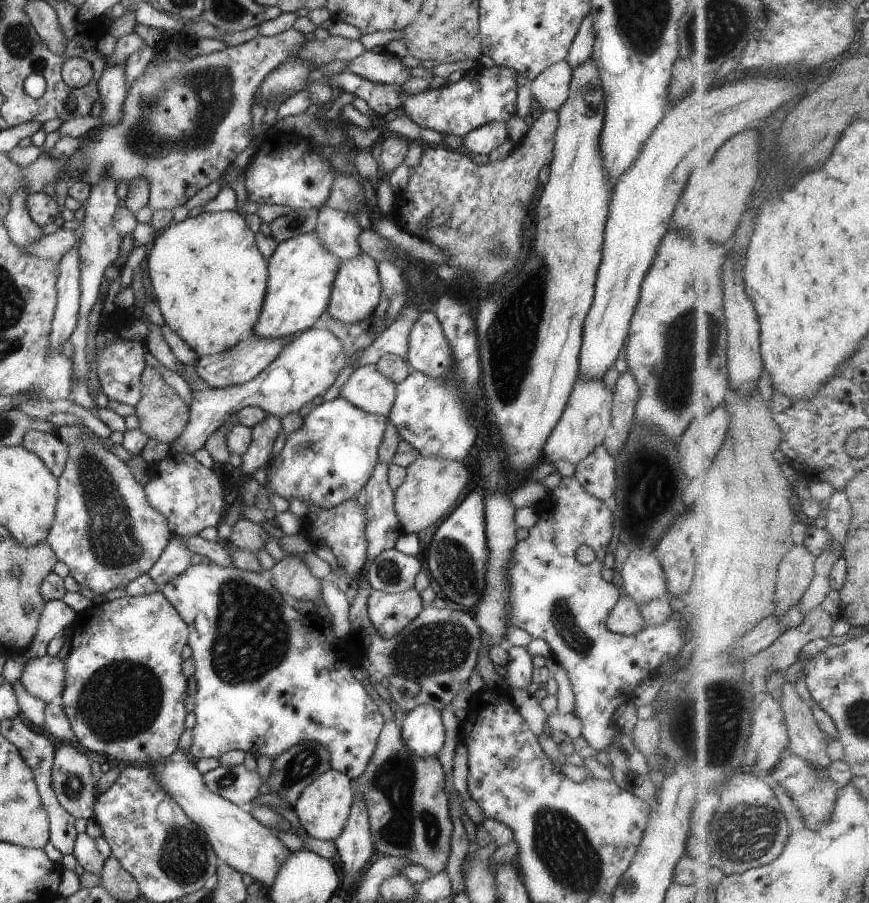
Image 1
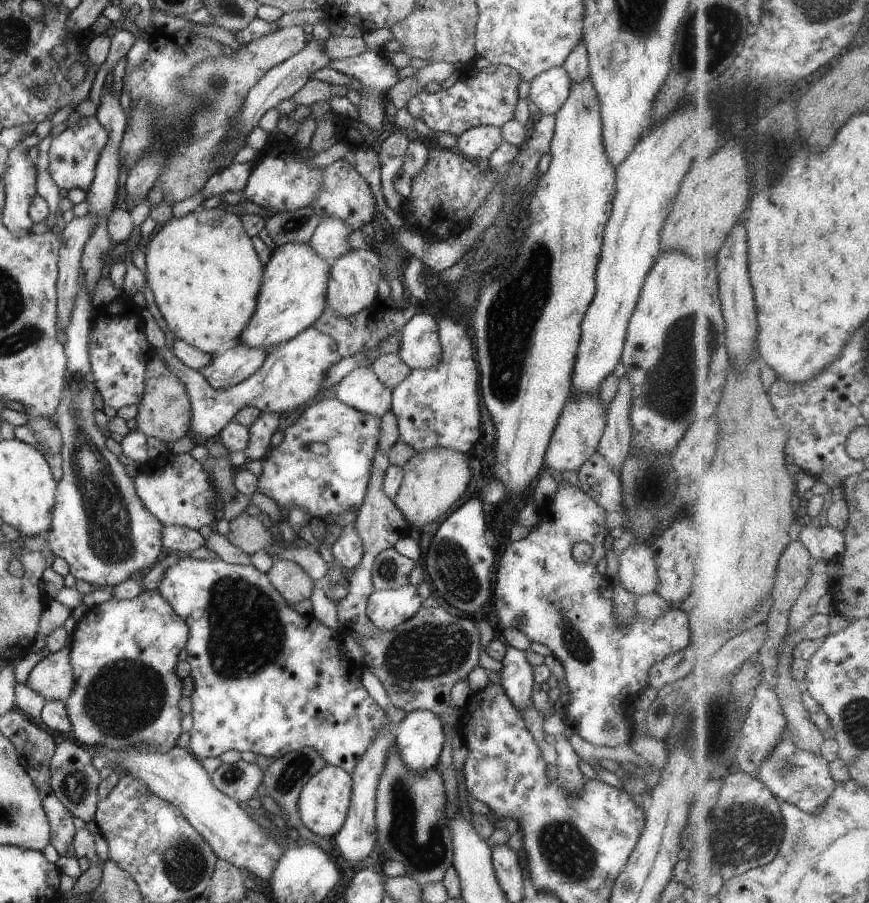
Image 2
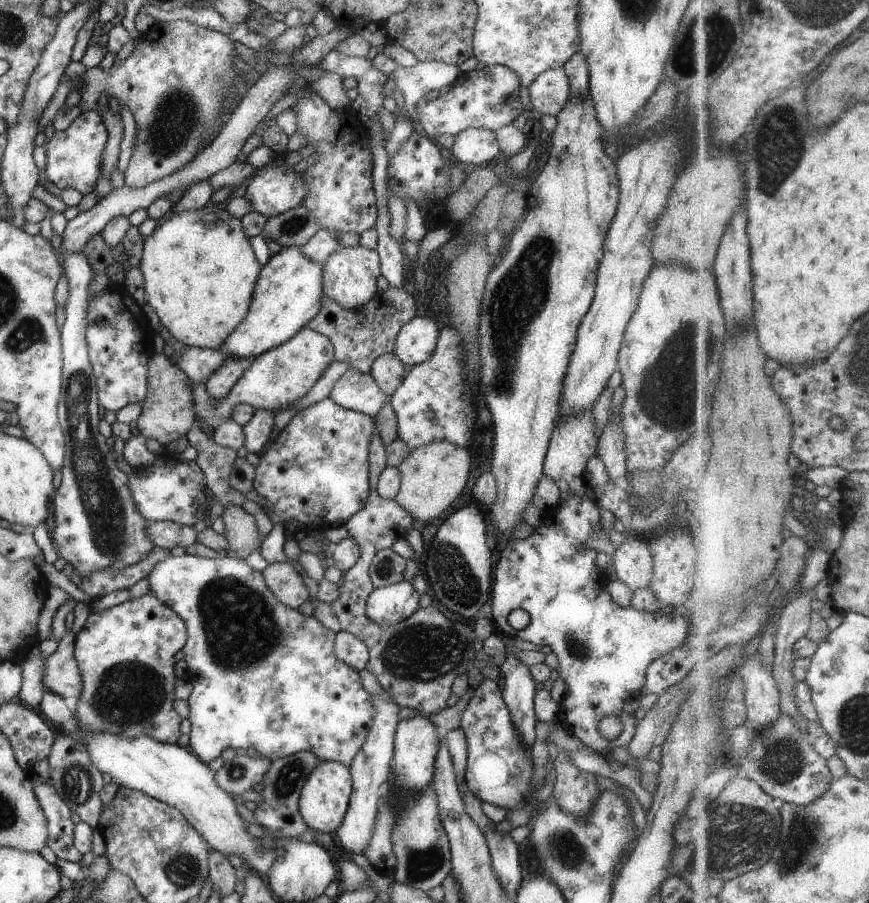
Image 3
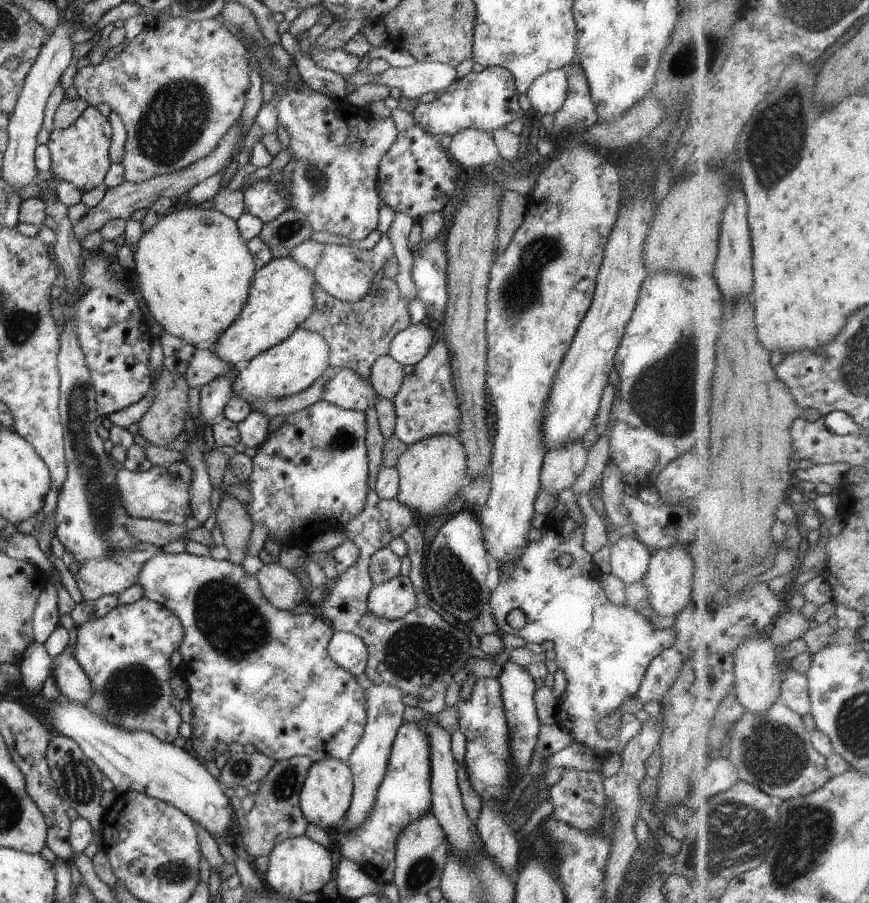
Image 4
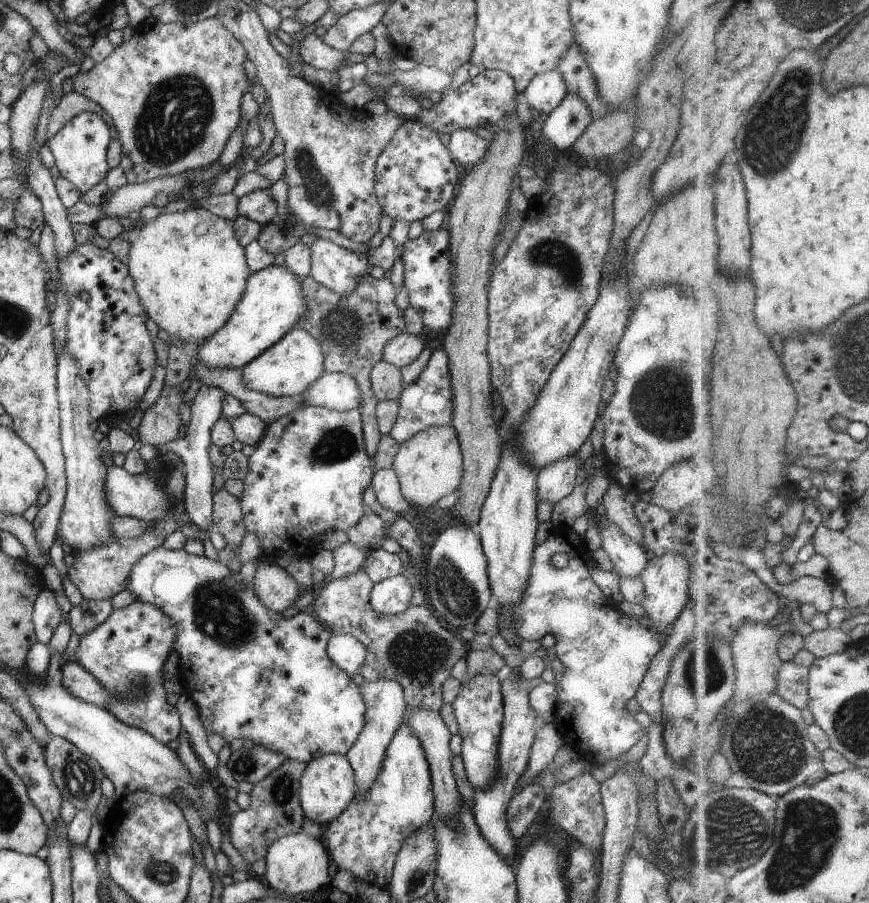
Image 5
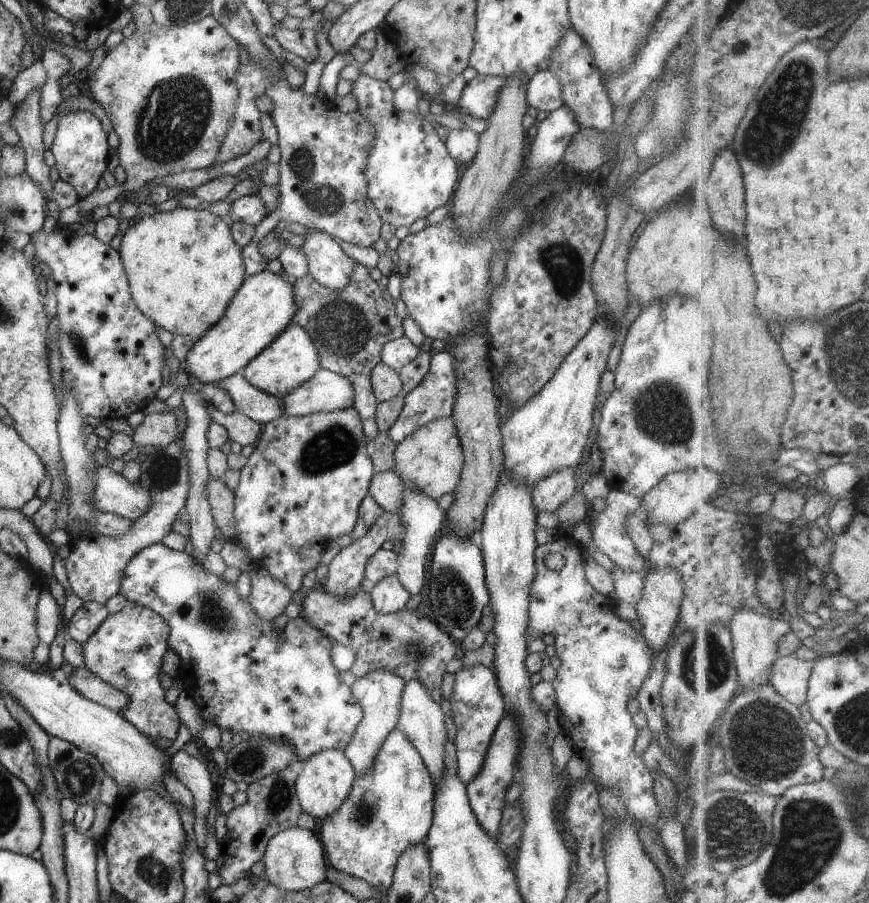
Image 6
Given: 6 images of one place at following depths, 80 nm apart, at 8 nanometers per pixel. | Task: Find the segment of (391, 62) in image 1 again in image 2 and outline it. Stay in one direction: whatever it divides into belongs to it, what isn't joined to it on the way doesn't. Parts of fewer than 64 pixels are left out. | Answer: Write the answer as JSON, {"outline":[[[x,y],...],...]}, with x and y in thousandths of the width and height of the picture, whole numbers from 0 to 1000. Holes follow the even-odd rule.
{"outline":[[[425,55],[403,64],[386,64],[379,68],[377,75],[386,80],[397,82],[412,92],[411,96],[414,97],[412,102],[415,107],[415,112],[409,117],[413,126],[412,133],[429,146],[433,154],[440,147],[440,133],[444,128],[442,125],[442,113],[444,111],[442,103],[458,91],[458,78],[455,78],[452,73],[445,71],[433,55]]]}

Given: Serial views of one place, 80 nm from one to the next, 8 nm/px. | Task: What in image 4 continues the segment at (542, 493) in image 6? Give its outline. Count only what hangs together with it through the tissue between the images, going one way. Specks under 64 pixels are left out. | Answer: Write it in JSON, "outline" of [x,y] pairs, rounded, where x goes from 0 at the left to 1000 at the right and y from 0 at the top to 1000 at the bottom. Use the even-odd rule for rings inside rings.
{"outline":[[[669,486],[647,495],[632,497],[624,507],[621,540],[641,549],[656,539],[672,519],[677,496]]]}

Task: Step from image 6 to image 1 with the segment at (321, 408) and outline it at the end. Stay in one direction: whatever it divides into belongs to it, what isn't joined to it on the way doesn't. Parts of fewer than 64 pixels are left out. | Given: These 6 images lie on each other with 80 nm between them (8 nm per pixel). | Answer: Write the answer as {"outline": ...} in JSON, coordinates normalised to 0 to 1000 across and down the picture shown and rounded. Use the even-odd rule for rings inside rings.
{"outline":[[[430,404],[412,405],[392,427],[391,440],[418,456],[445,462],[455,440],[455,427]]]}

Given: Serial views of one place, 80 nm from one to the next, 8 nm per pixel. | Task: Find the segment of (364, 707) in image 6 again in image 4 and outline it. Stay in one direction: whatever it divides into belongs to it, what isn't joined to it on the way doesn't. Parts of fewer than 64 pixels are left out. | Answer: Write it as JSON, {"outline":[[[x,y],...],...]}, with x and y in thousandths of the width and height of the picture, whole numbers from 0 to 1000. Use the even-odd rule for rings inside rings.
{"outline":[[[442,756],[428,757],[418,764],[418,769],[420,769],[421,784],[420,805],[413,822],[409,824],[398,843],[405,858],[405,879],[402,895],[396,903],[397,908],[392,913],[392,919],[399,924],[406,921],[409,917],[413,917],[413,913],[418,913],[418,908],[422,906],[422,899],[427,897],[427,890],[432,886],[434,870],[443,856],[443,848],[456,810],[465,800],[463,791],[466,782],[461,777],[459,762]]]}

